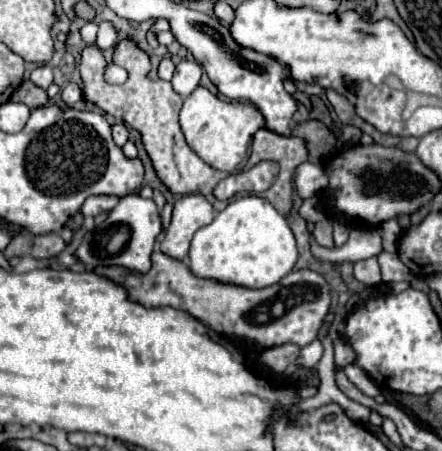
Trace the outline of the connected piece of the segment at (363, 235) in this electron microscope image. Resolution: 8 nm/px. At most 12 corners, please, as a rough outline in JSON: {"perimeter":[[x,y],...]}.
{"perimeter":[[354,227],[342,247],[326,249],[313,238],[311,251],[324,261],[362,261],[382,251],[374,227]]}

